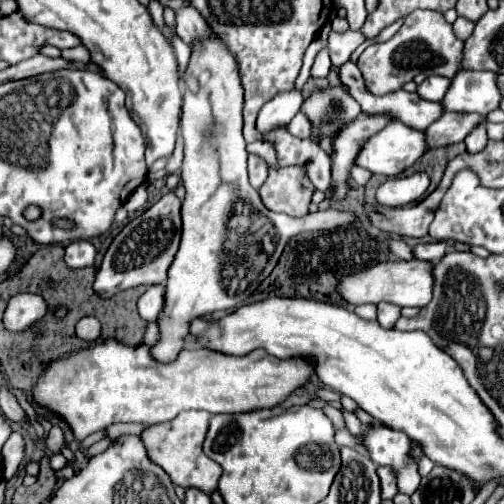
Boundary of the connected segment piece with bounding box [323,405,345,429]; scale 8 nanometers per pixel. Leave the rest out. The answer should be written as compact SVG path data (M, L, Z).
M327 405L326 407L323 408L323 412L332 421L335 428L337 429L345 428L345 423L340 410L331 405Z

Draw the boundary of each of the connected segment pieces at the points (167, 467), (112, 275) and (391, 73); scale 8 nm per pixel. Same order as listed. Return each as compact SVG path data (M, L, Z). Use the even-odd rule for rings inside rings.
M184 411L174 421L158 423L158 425L144 429L142 441L148 451L150 461L160 465L170 475L170 479L176 487L198 489L206 495L212 495L218 487L222 467L218 467L218 463L208 459L202 451L202 443L204 443L206 431L208 431L208 421L210 421L210 413L206 413L206 411Z
M168 191L158 203L154 203L148 211L144 211L136 219L132 219L116 235L98 269L98 275L94 281L94 293L98 287L98 291L104 291L104 297L106 295L112 297L130 287L166 283L166 277L168 277L166 273L170 269L170 263L176 257L180 233L182 233L180 207L182 207L182 201L174 195L174 191Z
M418 9L404 19L402 29L392 39L384 43L372 43L360 55L358 67L372 95L388 95L390 91L402 89L404 83L410 83L418 73L454 77L462 59L462 47L464 43L460 41L458 47L458 37L442 13Z

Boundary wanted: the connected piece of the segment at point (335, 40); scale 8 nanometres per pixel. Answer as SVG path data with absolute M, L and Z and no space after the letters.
M346 31L346 33L330 33L328 37L328 51L334 67L340 67L350 59L358 45L362 45L366 37L360 31Z

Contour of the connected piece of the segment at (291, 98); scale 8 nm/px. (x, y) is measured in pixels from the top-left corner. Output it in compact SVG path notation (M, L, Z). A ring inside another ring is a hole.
M292 89L286 93L278 93L274 99L270 99L258 113L256 129L264 135L266 131L272 131L274 127L284 127L292 121L292 117L302 107L302 93Z

